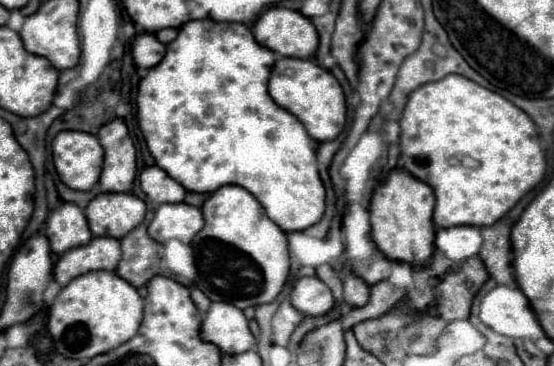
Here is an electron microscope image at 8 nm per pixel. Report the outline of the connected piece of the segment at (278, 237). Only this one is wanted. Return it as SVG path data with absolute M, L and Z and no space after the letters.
M224 185L202 205L204 227L192 239L196 259L196 285L210 301L230 303L238 309L272 303L282 291L288 271L286 233L266 217L252 193L238 185Z

